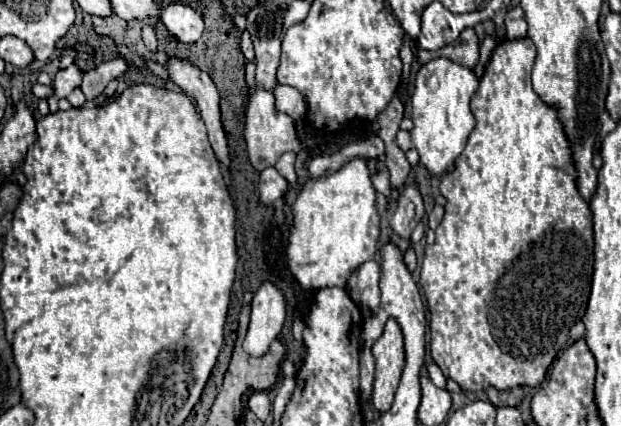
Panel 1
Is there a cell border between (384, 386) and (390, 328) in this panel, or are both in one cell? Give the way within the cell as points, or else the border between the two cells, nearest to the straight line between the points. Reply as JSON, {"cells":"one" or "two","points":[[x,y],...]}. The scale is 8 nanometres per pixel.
{"cells":"one","points":[[391,370],[397,342]]}

